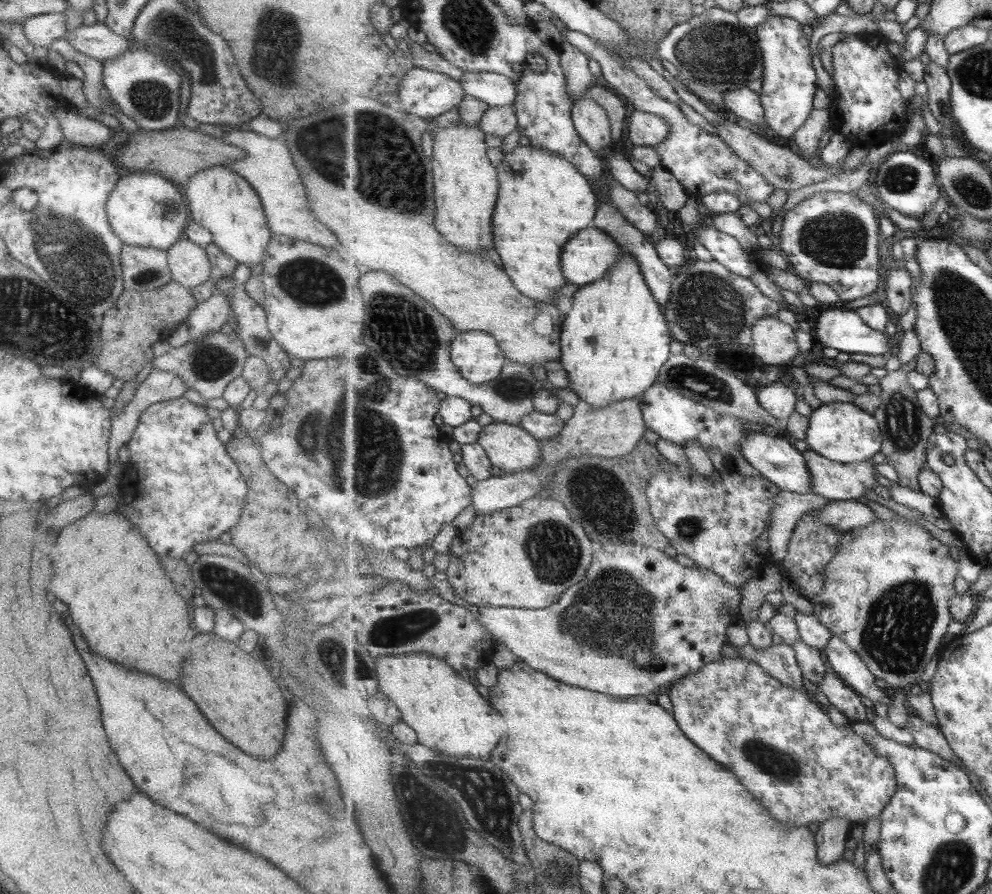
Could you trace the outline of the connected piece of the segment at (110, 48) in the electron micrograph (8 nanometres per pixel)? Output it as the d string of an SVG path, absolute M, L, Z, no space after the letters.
M106 23L82 24L73 29L66 41L78 52L100 62L119 58L130 50L130 42L108 28Z

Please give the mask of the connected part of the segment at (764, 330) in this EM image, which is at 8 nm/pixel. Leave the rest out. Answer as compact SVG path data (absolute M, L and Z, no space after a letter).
M777 316L765 317L754 324L754 353L766 364L782 366L800 359L796 328Z

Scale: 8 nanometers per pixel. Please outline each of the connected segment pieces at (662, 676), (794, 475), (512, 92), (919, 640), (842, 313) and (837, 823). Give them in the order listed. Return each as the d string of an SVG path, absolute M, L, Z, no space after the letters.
M636 544L606 545L597 547L594 562L590 567L586 580L580 582L578 586L568 588L564 592L562 600L558 600L554 606L538 609L484 606L479 608L479 619L490 629L491 633L494 633L499 644L505 645L512 650L519 656L520 660L526 661L532 668L545 672L566 684L594 690L594 692L604 692L610 694L610 696L628 698L647 696L652 692L657 693L662 686L673 686L682 676L700 672L708 664L722 659L724 646L730 645L728 628L736 623L741 623L743 600L744 592L742 587L730 585L725 577L719 576L716 572L702 566L684 566L684 564L678 562L676 557L669 556L662 549L647 548L645 545Z
M767 432L751 433L744 442L744 457L766 478L770 479L774 484L777 484L782 490L789 490L790 492L798 492L800 494L812 493L812 484L814 484L814 477L810 471L810 465L804 452L798 450L794 446L791 437L782 435L770 436Z
M468 72L461 83L467 94L490 104L491 107L515 105L519 98L516 81L496 72Z
M881 520L874 522L871 526L863 528L856 528L854 531L846 532L843 534L841 544L839 545L839 554L828 564L827 571L827 586L824 592L820 592L818 596L812 598L815 610L814 614L822 619L822 622L830 628L834 634L844 638L845 642L855 651L858 655L869 664L870 670L878 677L885 680L889 689L892 691L897 688L908 690L912 685L922 683L922 676L926 674L928 664L934 660L934 654L941 655L944 647L942 640L950 630L952 620L955 620L951 604L956 598L957 592L957 579L960 572L959 561L952 558L950 546L946 546L944 542L940 542L938 538L932 536L932 532L924 530L924 528L917 526L915 522L906 520Z
M828 309L816 320L820 343L839 351L870 356L891 355L890 338L884 331L872 328L858 311Z
M834 817L820 826L817 841L822 863L836 864L842 859L852 837L852 829L852 821L840 817Z

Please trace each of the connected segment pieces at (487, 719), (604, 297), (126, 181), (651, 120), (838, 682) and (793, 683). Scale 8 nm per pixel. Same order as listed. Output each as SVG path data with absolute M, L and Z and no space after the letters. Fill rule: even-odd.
M428 652L381 656L377 659L381 690L388 694L402 710L402 718L418 731L420 742L444 755L463 758L492 759L493 752L506 732L506 718L494 708L476 687L473 680L454 665Z
M624 249L622 259L606 278L581 287L574 295L573 309L564 323L562 364L570 372L571 390L596 407L608 407L622 400L642 396L659 382L662 369L672 357L674 335L665 308L658 302L641 264L632 251Z
M150 172L123 173L108 200L108 222L125 245L168 250L184 237L189 208L176 184Z
M636 111L629 122L629 138L638 146L662 144L672 132L672 125L666 117L648 112Z
M833 669L829 670L826 678L818 686L827 695L831 704L843 714L853 717L856 721L858 718L868 718L868 701Z
M752 642L739 648L740 656L754 660L756 664L766 668L774 678L782 680L790 688L798 688L800 692L807 692L804 684L805 672L797 657L794 646L787 644L774 644L771 648L759 650Z

